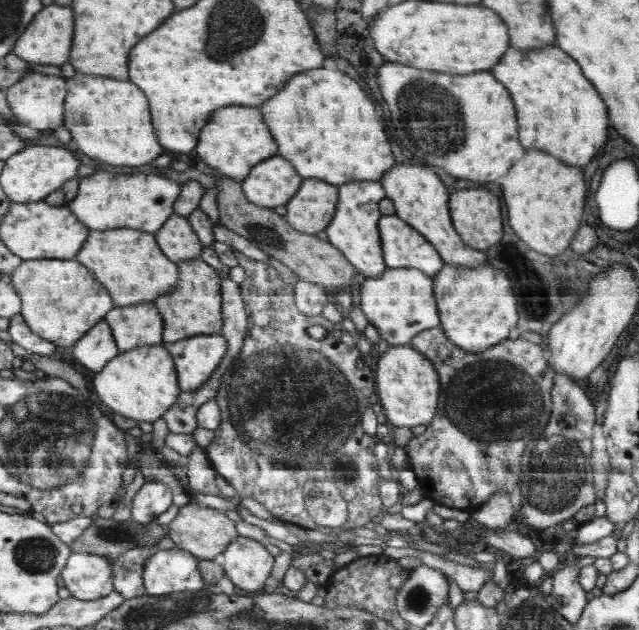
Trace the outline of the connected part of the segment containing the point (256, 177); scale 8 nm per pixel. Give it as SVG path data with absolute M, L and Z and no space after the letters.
M273 156L271 160L259 163L259 168L251 172L251 176L239 182L242 185L242 192L251 203L265 208L274 209L276 206L286 205L299 192L301 188L301 176L293 170L289 160L283 160L279 156Z

